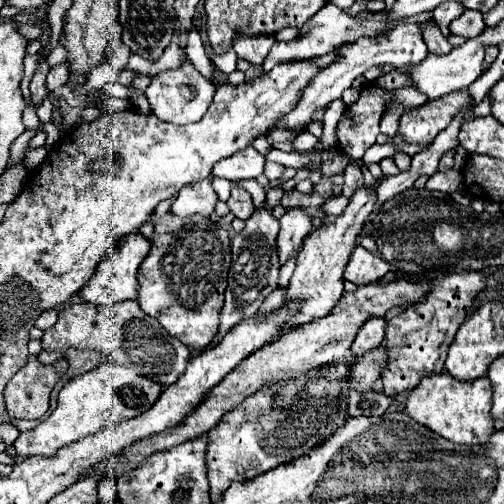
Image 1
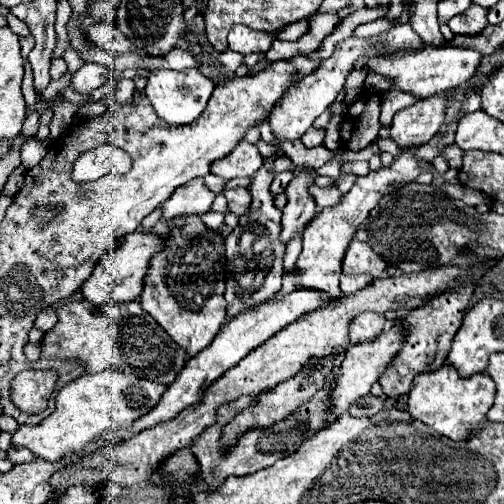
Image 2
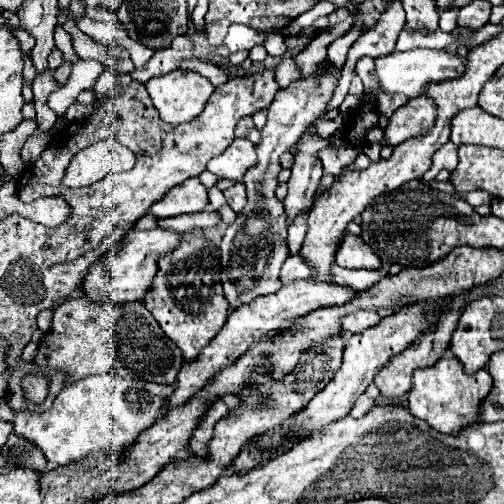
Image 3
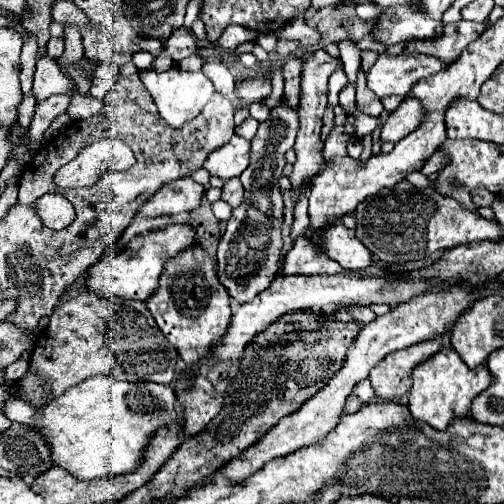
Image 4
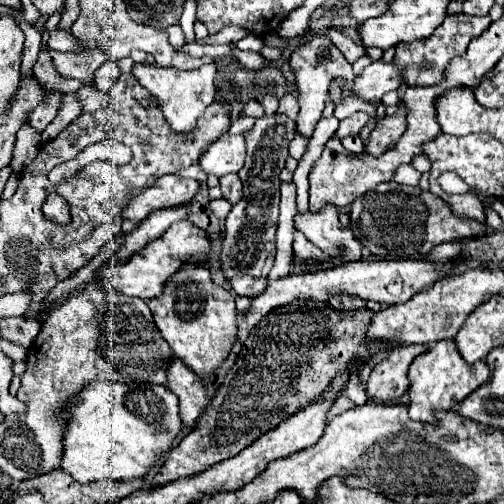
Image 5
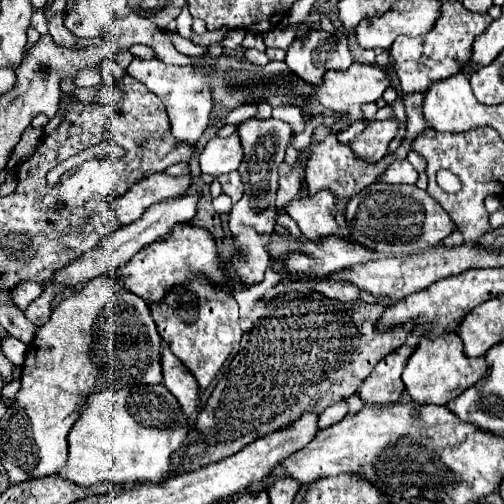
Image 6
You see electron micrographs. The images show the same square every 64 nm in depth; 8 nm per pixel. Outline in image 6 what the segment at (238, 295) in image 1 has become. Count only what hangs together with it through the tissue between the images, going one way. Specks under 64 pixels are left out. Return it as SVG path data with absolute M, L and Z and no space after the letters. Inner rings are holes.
M250 118L238 128L238 134L242 138L242 148L244 148L244 160L238 168L244 180L244 196L240 202L232 206L228 216L228 228L236 238L236 246L234 246L234 254L230 256L230 262L240 278L240 284L252 286L264 280L264 272L270 266L270 252L266 238L274 232L274 224L276 224L278 164L284 162L286 148L292 138L292 130L282 120Z

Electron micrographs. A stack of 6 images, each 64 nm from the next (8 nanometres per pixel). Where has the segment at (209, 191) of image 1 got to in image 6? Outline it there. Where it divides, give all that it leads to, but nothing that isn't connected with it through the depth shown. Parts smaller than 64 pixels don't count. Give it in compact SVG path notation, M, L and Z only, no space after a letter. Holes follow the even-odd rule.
M154 174L134 184L122 198L116 200L116 214L120 224L132 224L144 214L144 208L168 200L172 196L186 196L190 192L190 176L174 178L170 174Z

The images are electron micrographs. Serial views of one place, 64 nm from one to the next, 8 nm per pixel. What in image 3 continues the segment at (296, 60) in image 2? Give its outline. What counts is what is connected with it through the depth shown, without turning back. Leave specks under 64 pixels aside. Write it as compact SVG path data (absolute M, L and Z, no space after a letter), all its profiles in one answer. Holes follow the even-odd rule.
M294 57L284 59L276 66L276 74L278 74L276 80L278 80L280 90L287 88L291 82L295 81L300 76L300 69L294 59Z

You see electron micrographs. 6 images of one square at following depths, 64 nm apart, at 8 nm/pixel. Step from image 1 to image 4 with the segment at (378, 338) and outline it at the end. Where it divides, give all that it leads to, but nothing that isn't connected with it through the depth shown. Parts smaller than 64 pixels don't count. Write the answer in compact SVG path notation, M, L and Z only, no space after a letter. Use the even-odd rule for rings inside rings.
M340 306L336 312L336 320L340 322L356 322L360 328L370 324L376 318L376 314L368 306Z

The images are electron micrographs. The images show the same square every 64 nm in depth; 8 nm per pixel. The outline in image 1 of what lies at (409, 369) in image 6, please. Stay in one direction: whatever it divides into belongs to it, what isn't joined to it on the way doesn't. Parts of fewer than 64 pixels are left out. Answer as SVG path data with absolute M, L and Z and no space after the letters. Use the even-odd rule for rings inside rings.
M448 372L426 376L408 396L406 414L412 420L420 422L422 426L430 428L432 432L444 436L454 444L486 444L496 430L494 418L490 416L492 410L492 384L484 376L472 382L460 382L452 378Z

